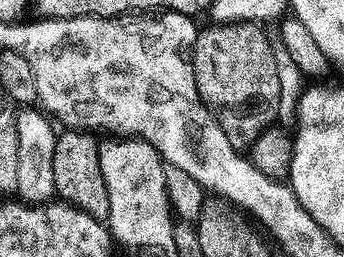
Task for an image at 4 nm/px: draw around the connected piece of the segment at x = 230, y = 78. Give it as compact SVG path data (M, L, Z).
M228 21L209 25L208 29L199 29L199 38L195 40L195 51L191 55L197 91L212 115L219 120L221 131L225 131L225 139L229 139L235 149L243 151L276 120L281 99L281 62L275 58L275 49L262 24L254 21Z

